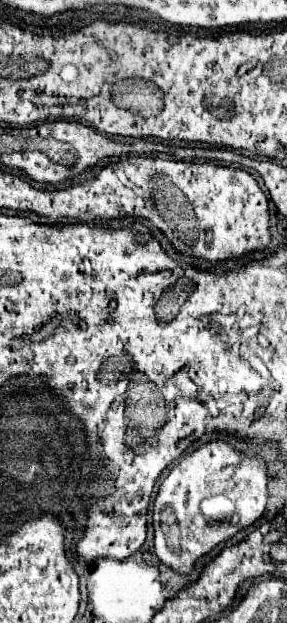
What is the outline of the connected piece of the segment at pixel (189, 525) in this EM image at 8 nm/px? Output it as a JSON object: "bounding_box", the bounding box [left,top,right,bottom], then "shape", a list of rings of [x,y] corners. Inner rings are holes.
{"bounding_box":[156,440,266,576],"shape":[[[224,440],[202,444],[172,468],[156,496],[156,554],[160,562],[188,576],[220,542],[262,518],[266,498],[266,464],[260,456],[244,456]]]}

